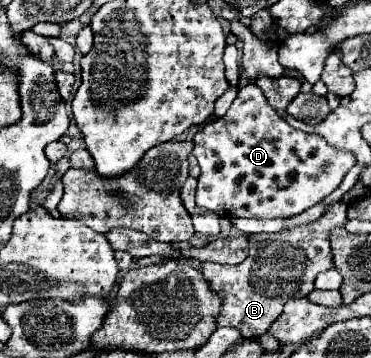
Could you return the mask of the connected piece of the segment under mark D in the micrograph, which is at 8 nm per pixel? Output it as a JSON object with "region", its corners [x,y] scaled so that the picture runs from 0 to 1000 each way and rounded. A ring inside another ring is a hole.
{"region":[[[668,232],[668,237],[647,243],[647,249],[642,249],[642,271],[631,277],[631,288],[625,288],[625,299],[615,304],[615,316],[609,316],[604,327],[582,332],[577,344],[561,344],[544,366],[534,366],[528,383],[523,383],[523,399],[528,399],[528,405],[523,405],[518,433],[534,444],[539,472],[544,472],[544,483],[539,483],[539,494],[534,494],[528,567],[534,567],[539,578],[550,578],[550,584],[561,584],[561,589],[571,589],[571,595],[582,595],[582,601],[593,601],[593,606],[685,606],[685,612],[765,612],[765,606],[792,606],[792,601],[825,589],[830,578],[863,567],[879,545],[889,545],[889,539],[922,511],[933,478],[943,478],[943,466],[954,466],[954,433],[943,433],[943,422],[911,422],[911,416],[889,411],[873,383],[863,383],[863,377],[852,377],[852,372],[819,372],[819,366],[803,366],[803,360],[782,355],[782,349],[765,338],[765,327],[755,327],[755,321],[722,293],[717,271],[712,271],[706,254],[690,243],[690,232]]]}

